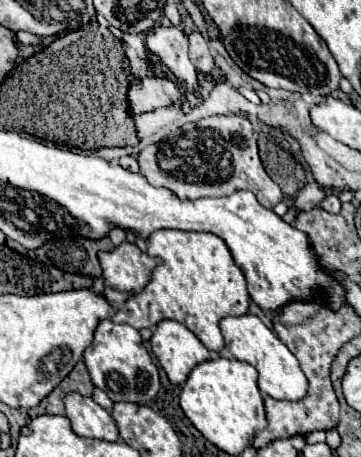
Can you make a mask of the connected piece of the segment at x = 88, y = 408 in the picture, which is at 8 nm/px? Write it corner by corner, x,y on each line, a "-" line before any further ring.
69,393
65,397
65,415
71,421
73,431
81,437
95,437
103,441
119,439
119,431
111,413
95,403
93,397

